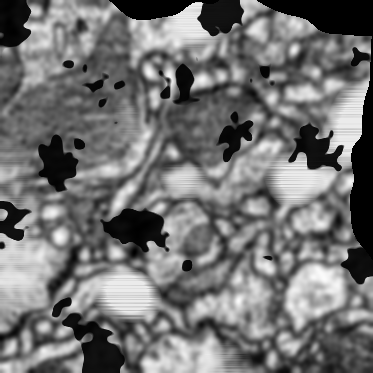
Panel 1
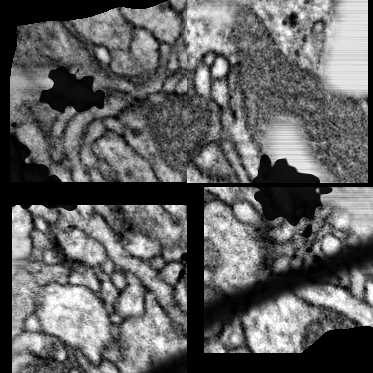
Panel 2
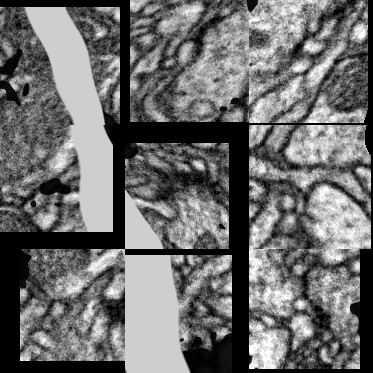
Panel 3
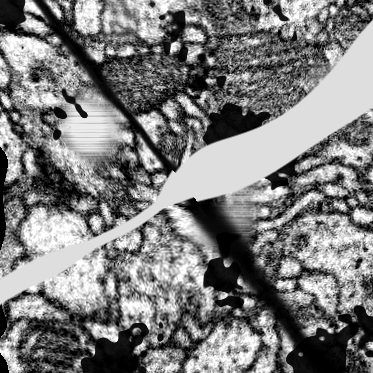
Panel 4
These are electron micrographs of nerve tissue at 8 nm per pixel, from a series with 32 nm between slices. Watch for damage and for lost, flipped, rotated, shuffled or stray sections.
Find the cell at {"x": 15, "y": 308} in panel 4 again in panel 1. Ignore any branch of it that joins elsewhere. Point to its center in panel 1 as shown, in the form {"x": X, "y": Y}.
{"x": 344, "y": 319}

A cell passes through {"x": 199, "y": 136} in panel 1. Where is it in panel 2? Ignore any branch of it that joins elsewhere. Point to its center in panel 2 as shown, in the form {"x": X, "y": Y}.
{"x": 172, "y": 133}

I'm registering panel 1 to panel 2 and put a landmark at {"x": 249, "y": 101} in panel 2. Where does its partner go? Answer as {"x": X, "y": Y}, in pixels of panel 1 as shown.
{"x": 130, "y": 105}

